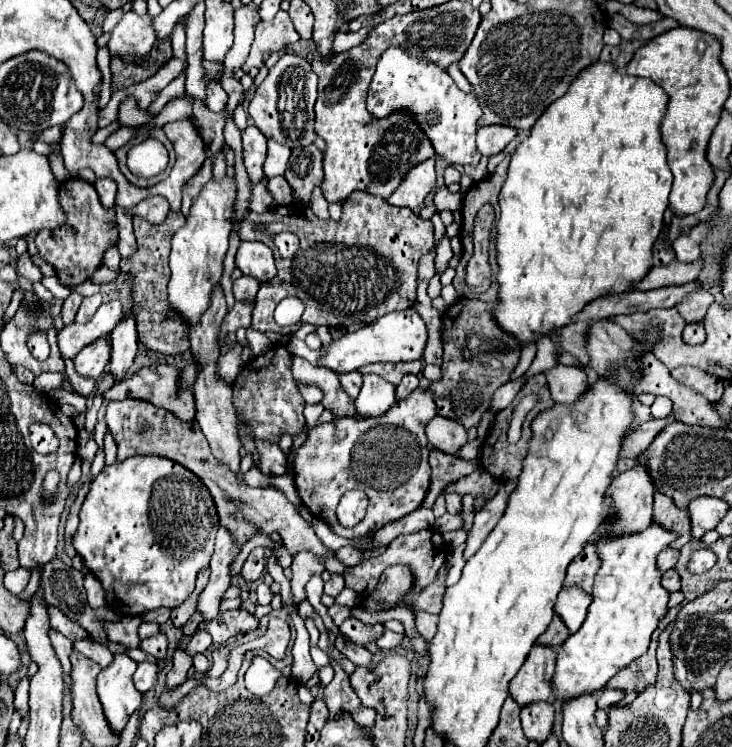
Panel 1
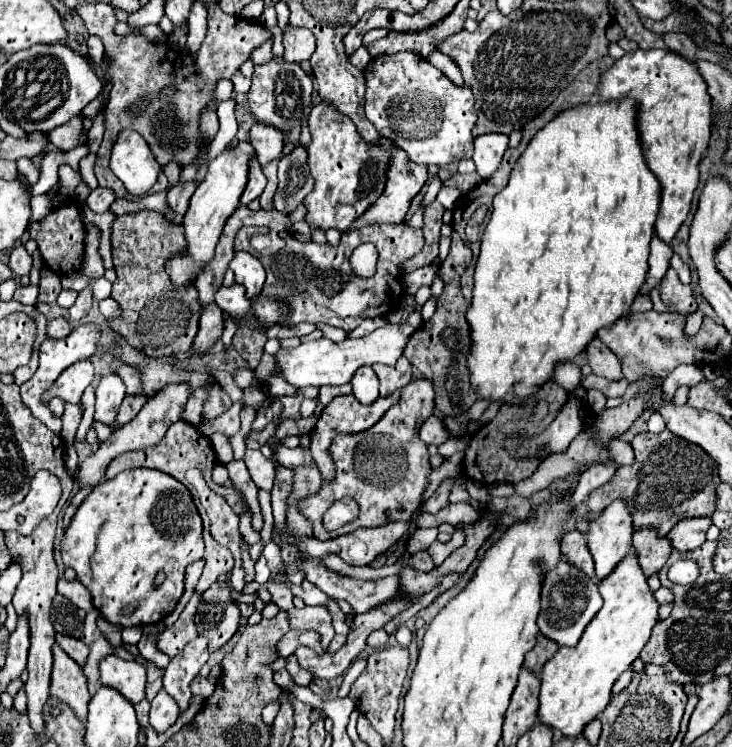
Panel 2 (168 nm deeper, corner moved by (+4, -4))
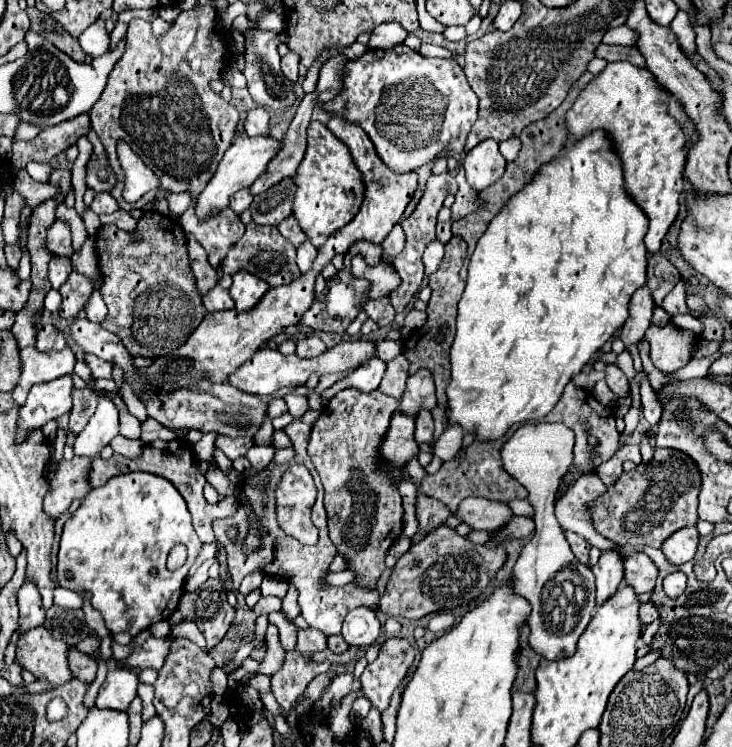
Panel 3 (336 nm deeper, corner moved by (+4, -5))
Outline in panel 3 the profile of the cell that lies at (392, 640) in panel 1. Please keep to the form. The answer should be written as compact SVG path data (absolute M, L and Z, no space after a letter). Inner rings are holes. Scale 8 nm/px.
M356 608L352 610L342 626L342 636L350 646L372 646L380 634L380 622L374 610Z

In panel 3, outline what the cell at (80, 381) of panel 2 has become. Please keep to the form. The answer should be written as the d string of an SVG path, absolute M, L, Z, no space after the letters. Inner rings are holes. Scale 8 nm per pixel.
M60 378L56 382L34 384L28 392L26 402L20 406L16 442L24 442L26 434L42 428L46 422L60 418L72 408L72 378Z

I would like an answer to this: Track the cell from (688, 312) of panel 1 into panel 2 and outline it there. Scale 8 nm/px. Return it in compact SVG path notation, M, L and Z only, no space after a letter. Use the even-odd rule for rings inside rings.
M668 269L666 277L664 277L664 283L662 283L662 301L664 301L664 305L670 311L682 313L682 315L694 313L698 309L698 303L696 303L694 295L692 295L692 287L684 285L678 279L674 269Z

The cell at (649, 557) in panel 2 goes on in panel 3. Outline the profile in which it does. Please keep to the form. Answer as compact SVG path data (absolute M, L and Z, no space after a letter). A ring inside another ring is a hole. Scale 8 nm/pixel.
M636 552L624 560L624 582L632 586L636 594L652 592L656 574L656 566L644 552Z

